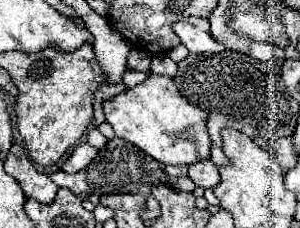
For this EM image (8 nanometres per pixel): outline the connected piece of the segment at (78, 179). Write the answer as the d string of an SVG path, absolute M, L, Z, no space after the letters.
M115 137L97 153L93 163L87 165L83 171L73 173L73 175L69 175L65 171L55 171L55 173L49 175L49 179L57 187L69 189L79 199L85 199L89 195L99 195L101 197L101 195L109 195L109 193L143 193L149 199L151 197L149 189L153 185L167 183L167 173L165 173L165 167L161 163L151 159L139 147Z

